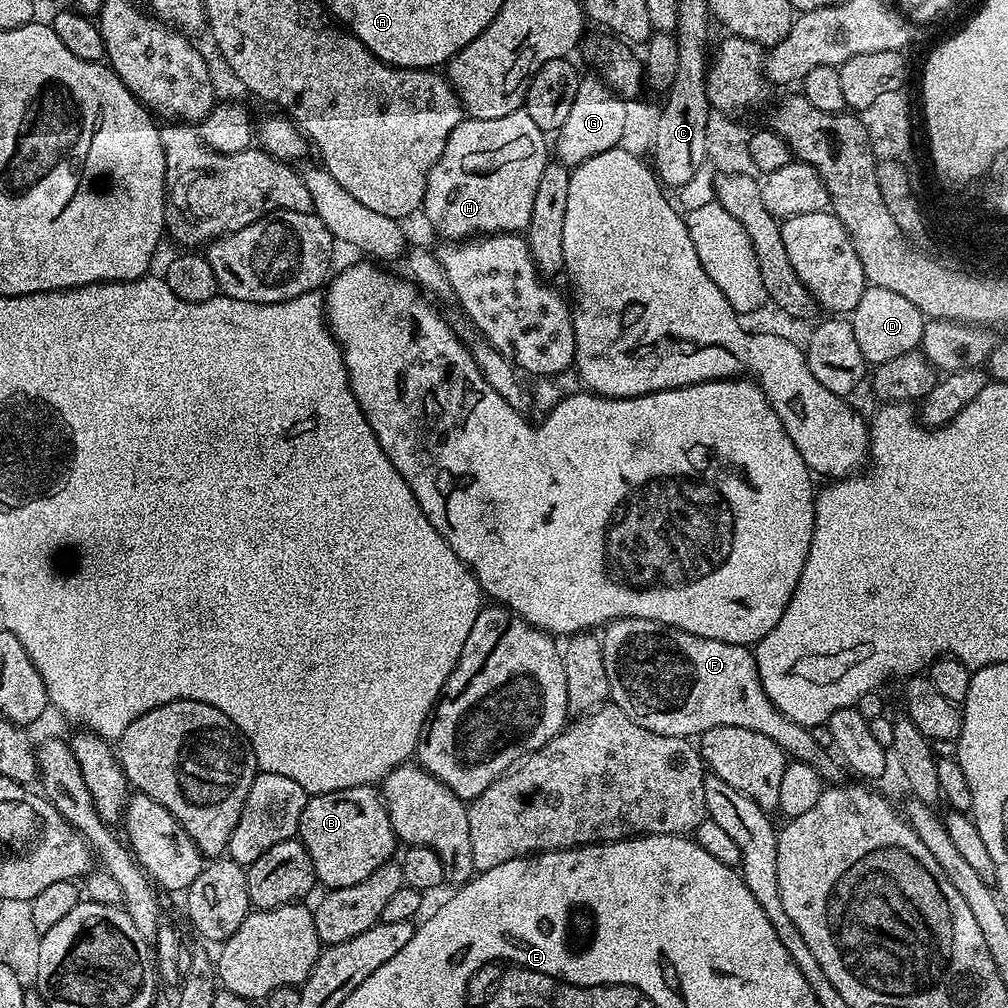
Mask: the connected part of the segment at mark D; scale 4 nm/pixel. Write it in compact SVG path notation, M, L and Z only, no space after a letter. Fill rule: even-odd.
M865 287L862 299L850 314L854 338L862 350L865 361L875 366L898 358L898 354L917 351L921 347L926 317L920 313L918 306L894 290Z

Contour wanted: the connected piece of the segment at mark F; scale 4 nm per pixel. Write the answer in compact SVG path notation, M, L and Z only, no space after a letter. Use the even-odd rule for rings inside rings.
M622 616L607 621L602 632L602 641L611 703L617 704L627 716L638 722L638 726L654 734L685 738L703 734L706 730L714 730L714 726L742 726L746 730L766 734L766 738L774 741L792 760L809 764L825 781L839 781L836 779L840 776L841 765L828 757L829 749L814 742L809 729L786 718L786 714L779 712L772 704L772 699L766 694L760 681L751 647L718 642L714 638L702 638L681 628L671 628L668 624L641 616Z

